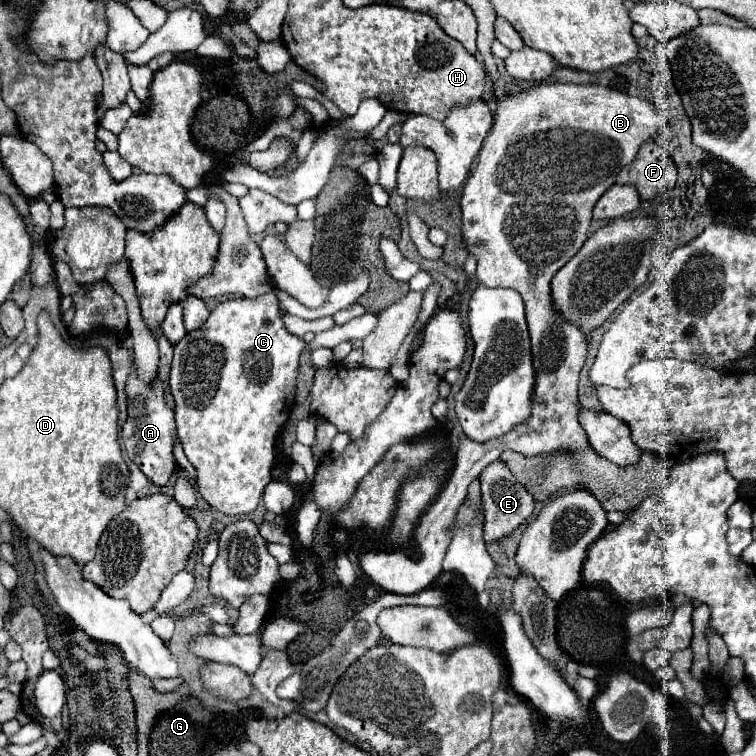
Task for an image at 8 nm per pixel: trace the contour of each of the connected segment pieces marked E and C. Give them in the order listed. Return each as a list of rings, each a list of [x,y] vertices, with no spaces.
[[[502,461],[490,463],[484,469],[484,481],[480,483],[482,483],[482,503],[484,503],[484,513],[486,513],[484,539],[492,543],[510,535],[520,523],[524,523],[532,515],[534,499],[520,483],[516,483],[514,475],[508,471],[508,467]]]
[[[274,291],[260,297],[228,299],[214,307],[206,323],[186,333],[174,347],[170,371],[170,389],[176,401],[176,429],[184,445],[184,453],[196,469],[198,493],[208,505],[224,515],[246,515],[256,509],[266,485],[272,481],[274,441],[280,427],[288,421],[300,355],[304,349],[314,351],[314,343],[304,343],[300,337],[286,331],[278,313],[278,297]]]

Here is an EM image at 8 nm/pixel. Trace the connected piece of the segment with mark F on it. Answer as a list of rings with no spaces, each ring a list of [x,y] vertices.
[[[650,139],[638,149],[634,161],[618,173],[616,183],[636,185],[642,199],[650,201],[652,197],[674,189],[676,165],[672,157]]]

